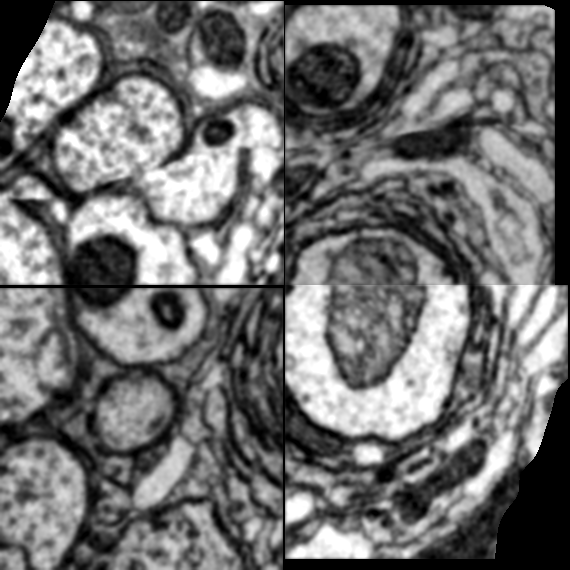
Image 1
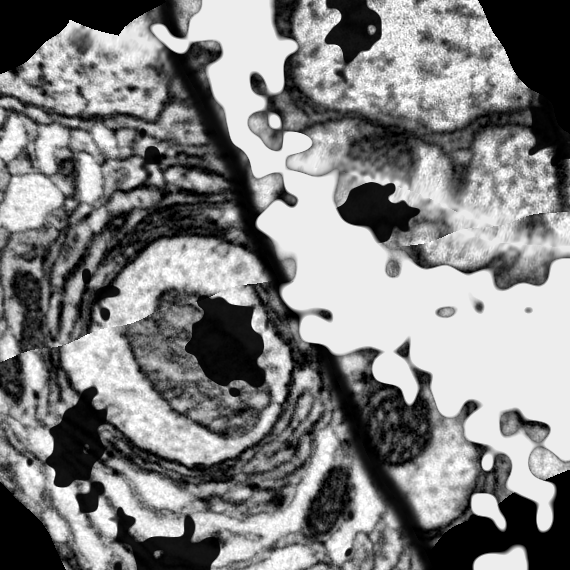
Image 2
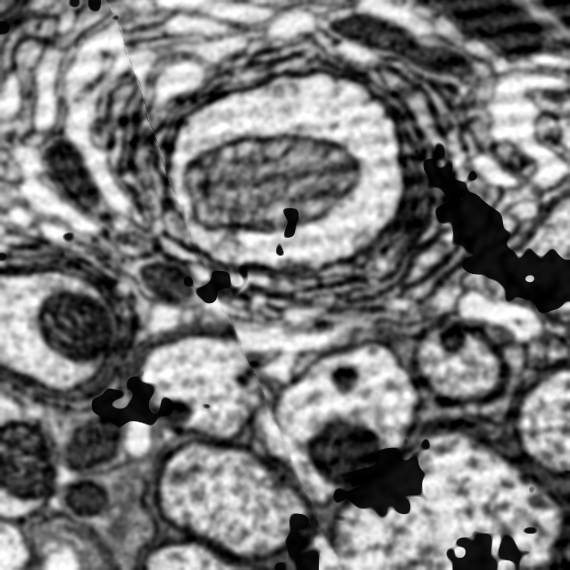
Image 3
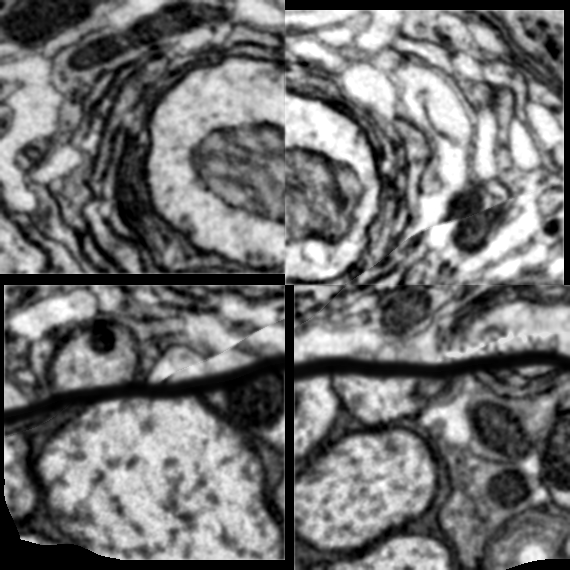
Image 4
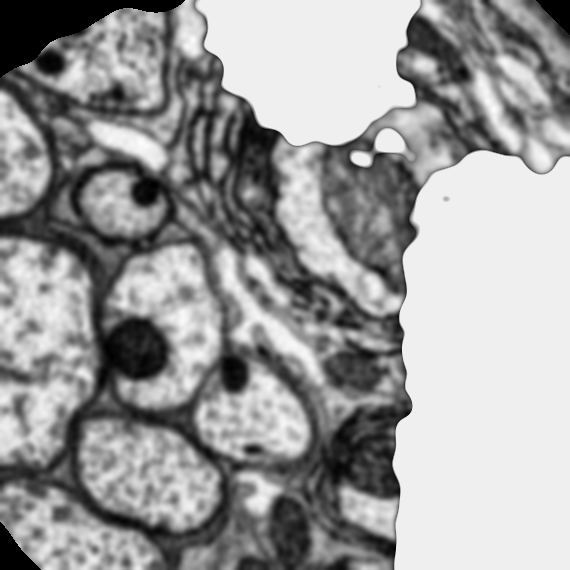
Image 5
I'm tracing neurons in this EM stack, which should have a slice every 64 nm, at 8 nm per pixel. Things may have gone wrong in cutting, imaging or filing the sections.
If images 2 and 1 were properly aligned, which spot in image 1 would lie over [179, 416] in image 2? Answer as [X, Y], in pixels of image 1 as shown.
[429, 292]

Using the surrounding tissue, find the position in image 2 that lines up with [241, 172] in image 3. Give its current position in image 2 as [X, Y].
[201, 394]

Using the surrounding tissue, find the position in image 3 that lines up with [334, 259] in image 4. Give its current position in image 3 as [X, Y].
[211, 243]

